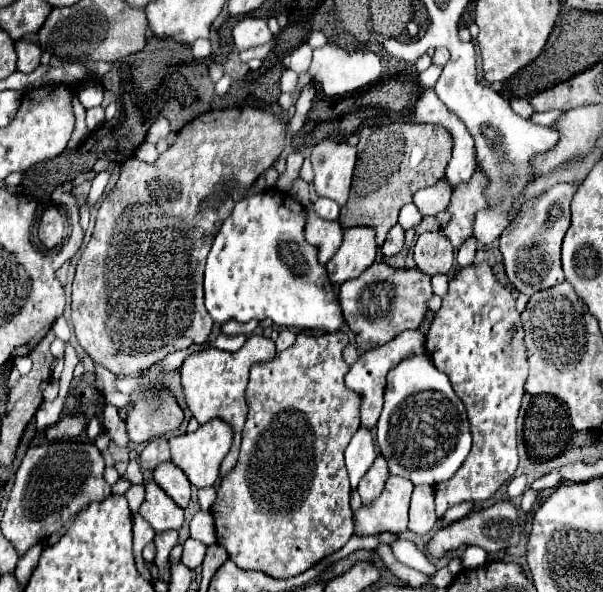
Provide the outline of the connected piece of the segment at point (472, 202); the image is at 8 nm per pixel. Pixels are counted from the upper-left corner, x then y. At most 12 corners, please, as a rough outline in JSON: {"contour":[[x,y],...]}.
{"contour":[[478,168],[452,190],[452,220],[442,232],[458,248],[472,236],[474,214],[486,206]]}

